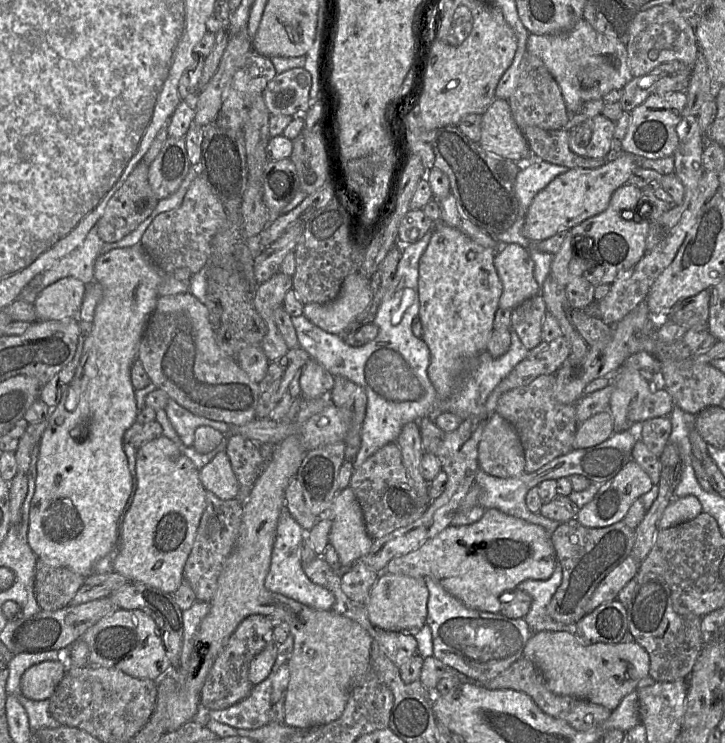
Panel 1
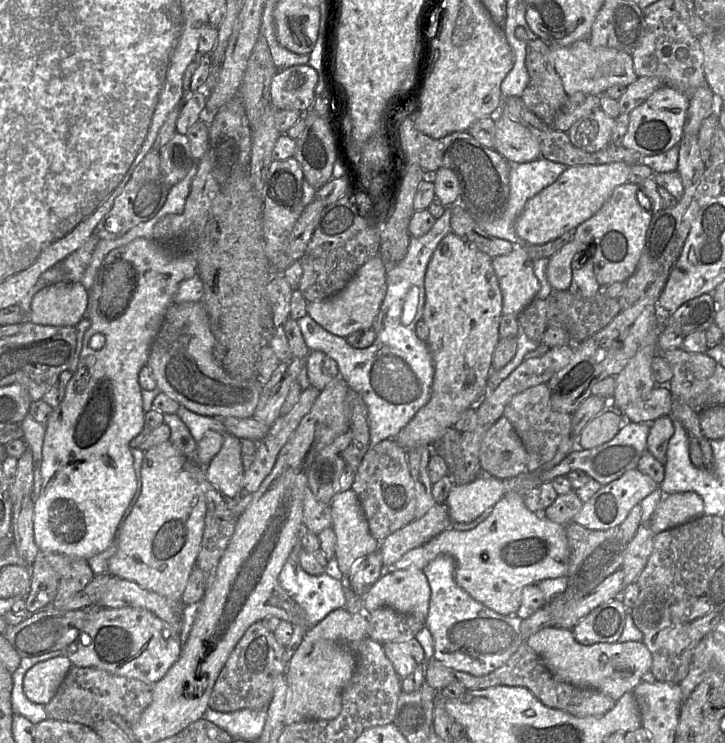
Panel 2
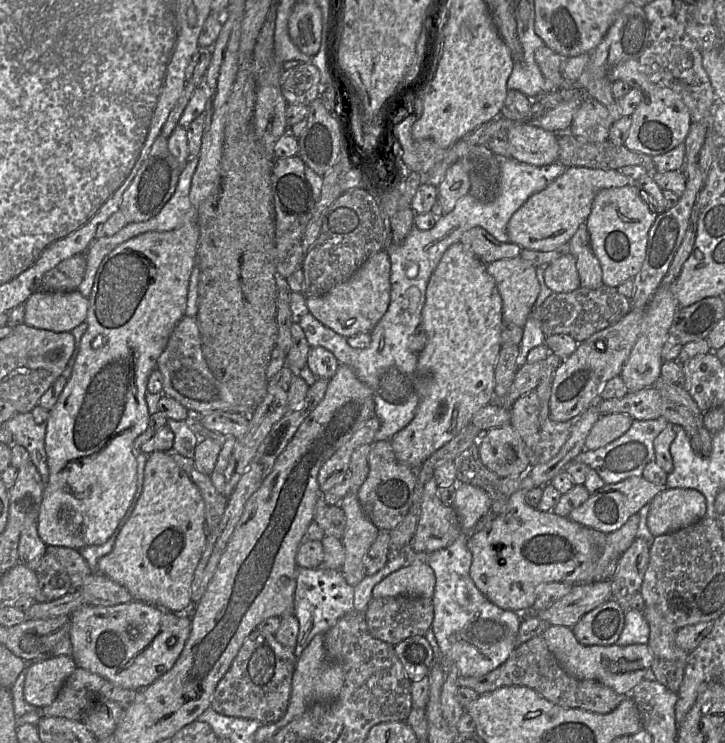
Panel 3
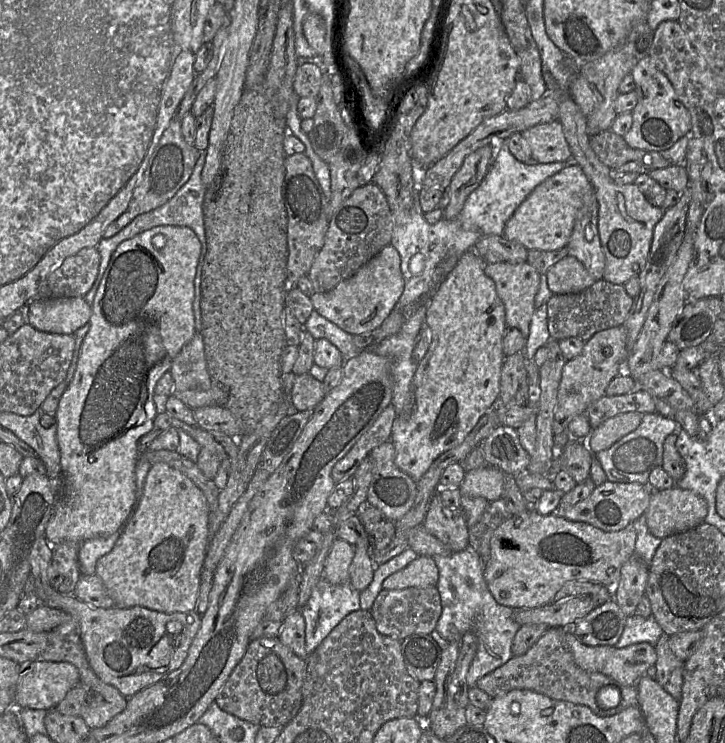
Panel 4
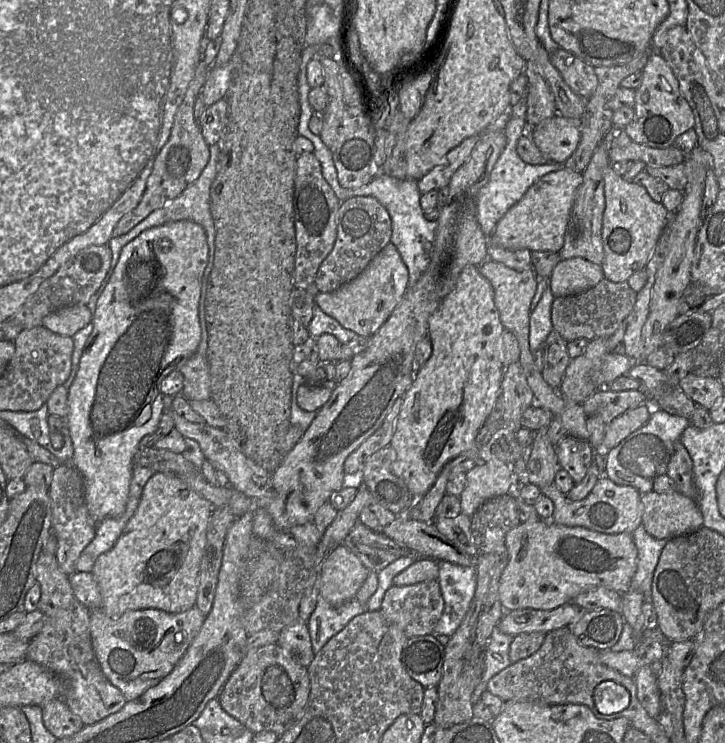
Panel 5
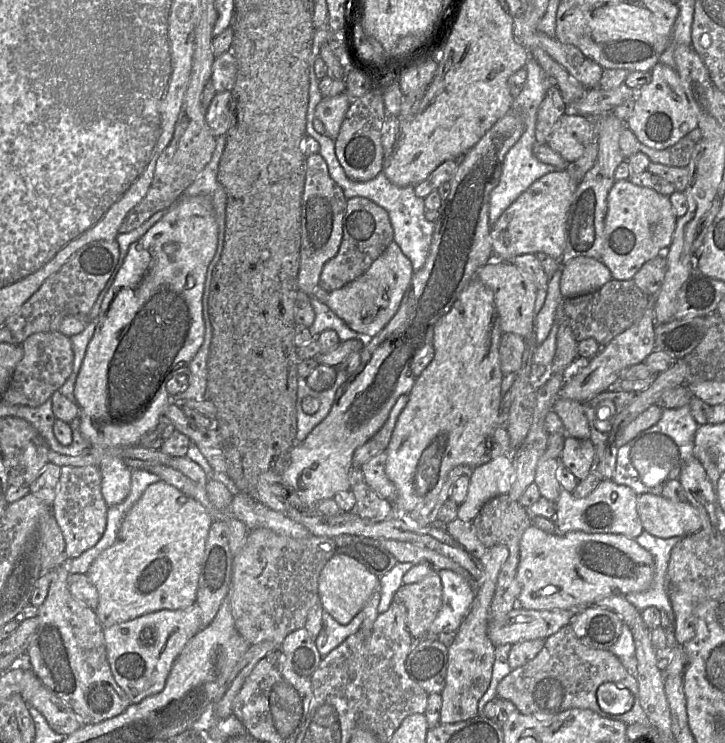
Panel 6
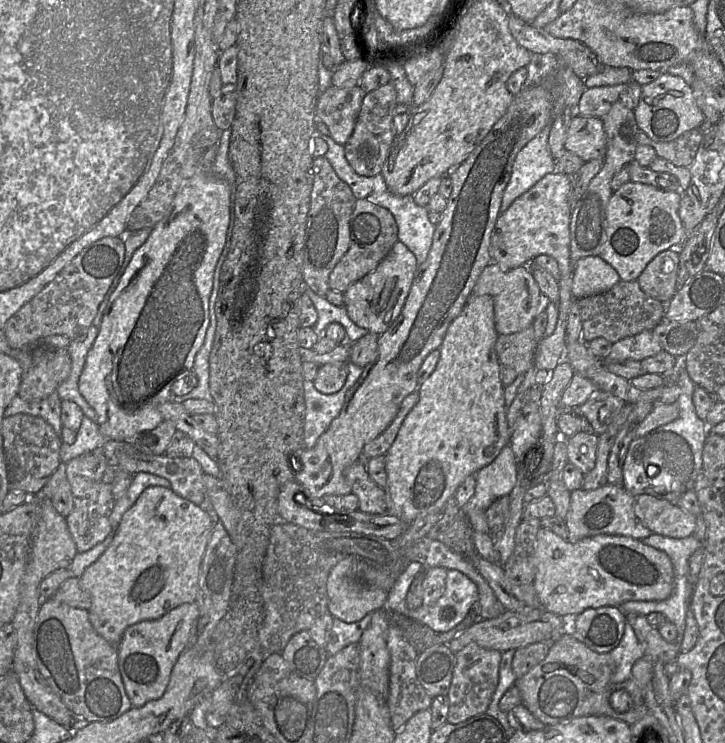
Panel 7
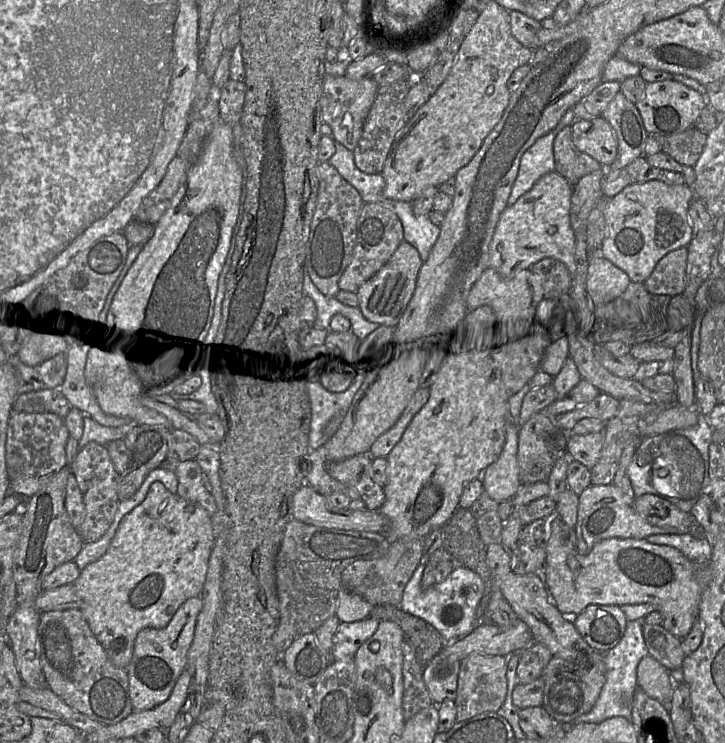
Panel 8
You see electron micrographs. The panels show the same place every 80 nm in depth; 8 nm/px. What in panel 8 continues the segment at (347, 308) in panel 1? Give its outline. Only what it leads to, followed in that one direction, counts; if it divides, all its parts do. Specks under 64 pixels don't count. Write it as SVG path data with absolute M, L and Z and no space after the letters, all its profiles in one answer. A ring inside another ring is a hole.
M403 241L388 262L356 292L363 316L379 328L395 328L413 296L422 264L418 250Z

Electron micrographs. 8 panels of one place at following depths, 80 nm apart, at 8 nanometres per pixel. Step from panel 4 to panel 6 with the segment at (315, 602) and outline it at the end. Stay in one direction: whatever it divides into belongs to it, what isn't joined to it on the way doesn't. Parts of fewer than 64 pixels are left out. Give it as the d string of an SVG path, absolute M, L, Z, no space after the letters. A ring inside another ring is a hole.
M323 610L322 629L315 642L316 648L322 657L339 646L346 638L356 634L364 621L364 613L359 612L346 625L338 623L329 613Z

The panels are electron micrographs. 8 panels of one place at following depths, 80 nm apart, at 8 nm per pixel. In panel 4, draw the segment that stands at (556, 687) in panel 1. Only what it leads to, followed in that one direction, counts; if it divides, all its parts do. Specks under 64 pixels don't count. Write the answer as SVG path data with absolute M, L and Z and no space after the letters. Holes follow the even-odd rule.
M567 629L565 632L565 642L573 655L575 663L580 668L605 674L622 686L635 686L640 677L657 660L655 646L648 642L639 642L624 648L616 648L614 646L587 646L577 638L571 629Z

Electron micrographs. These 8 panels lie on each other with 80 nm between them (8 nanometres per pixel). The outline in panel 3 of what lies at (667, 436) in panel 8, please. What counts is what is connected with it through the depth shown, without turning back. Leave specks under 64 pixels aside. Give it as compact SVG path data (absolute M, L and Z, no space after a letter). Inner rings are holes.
M663 417L653 420L633 420L630 429L609 445L596 450L583 450L575 461L595 470L605 484L614 484L630 477L640 477L646 465L655 461L653 441L669 423Z

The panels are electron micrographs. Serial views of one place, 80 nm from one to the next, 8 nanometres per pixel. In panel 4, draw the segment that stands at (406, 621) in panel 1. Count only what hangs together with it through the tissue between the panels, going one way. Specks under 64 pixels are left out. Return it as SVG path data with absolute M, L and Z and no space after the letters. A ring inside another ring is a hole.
M418 556L405 568L388 576L382 583L384 590L402 590L410 587L427 588L436 586L438 567L432 557Z

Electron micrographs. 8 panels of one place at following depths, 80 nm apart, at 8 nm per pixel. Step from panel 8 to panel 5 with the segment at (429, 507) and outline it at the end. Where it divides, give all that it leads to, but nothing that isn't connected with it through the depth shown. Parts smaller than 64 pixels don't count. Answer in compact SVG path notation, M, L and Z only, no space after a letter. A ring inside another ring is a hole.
M467 265L463 268L453 290L429 317L427 331L432 354L414 374L412 384L403 395L404 401L390 442L395 451L391 470L405 482L415 499L423 497L433 486L443 467L465 451L477 448L481 462L500 460L509 465L513 465L522 454L516 431L506 426L499 428L482 448L478 448L476 443L476 436L500 395L504 374L501 338L505 331L494 302L494 290L479 272L479 266Z

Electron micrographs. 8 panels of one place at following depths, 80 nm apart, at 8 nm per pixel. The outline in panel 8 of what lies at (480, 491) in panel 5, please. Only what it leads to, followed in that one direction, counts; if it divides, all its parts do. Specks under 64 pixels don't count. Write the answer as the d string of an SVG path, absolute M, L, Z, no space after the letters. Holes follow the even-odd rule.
M508 412L508 420L506 423L506 441L503 447L503 450L498 457L498 459L490 464L482 473L481 475L481 480L483 483L483 489L485 493L487 493L492 499L497 501L498 503L506 500L512 500L513 497L516 495L521 482L519 479L519 465L518 465L518 460L517 460L517 452L518 452L518 431L519 427L518 425L509 418L509 412Z

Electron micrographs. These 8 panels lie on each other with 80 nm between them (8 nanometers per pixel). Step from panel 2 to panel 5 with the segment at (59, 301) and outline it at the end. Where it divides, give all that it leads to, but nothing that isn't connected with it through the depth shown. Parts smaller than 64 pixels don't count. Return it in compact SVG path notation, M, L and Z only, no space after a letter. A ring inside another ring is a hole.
M85 304L62 307L44 317L42 326L53 333L73 337L92 321L93 313Z

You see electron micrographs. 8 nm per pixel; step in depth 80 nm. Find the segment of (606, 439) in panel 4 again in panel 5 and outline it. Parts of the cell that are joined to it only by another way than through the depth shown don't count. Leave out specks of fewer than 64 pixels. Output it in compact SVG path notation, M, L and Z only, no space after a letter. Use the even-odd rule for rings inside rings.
M643 404L616 417L607 426L602 444L595 449L596 454L605 458L609 451L642 428L649 421L652 411L651 404Z

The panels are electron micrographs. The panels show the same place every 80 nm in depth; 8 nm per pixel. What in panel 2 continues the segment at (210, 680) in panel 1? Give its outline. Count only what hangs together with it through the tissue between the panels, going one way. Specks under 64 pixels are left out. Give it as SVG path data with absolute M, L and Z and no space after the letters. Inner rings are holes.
M261 621L250 625L230 653L221 669L208 700L208 708L218 712L234 712L241 709L267 710L273 697L277 679L285 674L285 646L280 644L274 633L265 628Z

